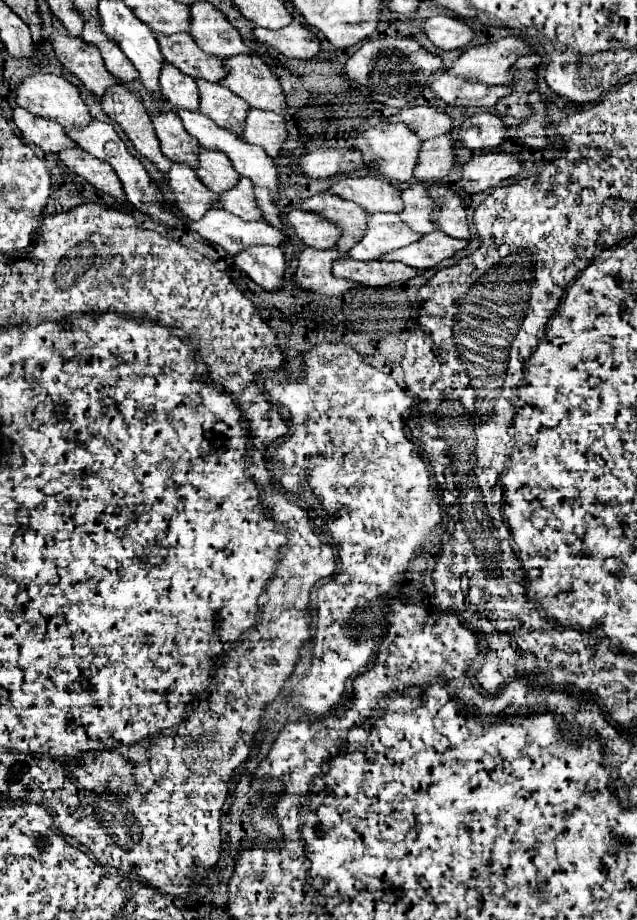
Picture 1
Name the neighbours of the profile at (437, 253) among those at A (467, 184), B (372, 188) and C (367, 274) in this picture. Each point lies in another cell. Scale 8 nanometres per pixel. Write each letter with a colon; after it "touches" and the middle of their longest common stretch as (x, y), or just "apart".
A: apart
B: apart
C: touches (401, 263)

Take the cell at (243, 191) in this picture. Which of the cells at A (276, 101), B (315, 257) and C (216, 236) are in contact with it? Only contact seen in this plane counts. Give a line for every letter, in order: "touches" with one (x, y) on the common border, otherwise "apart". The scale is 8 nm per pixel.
A: apart
B: apart
C: touches (236, 215)

